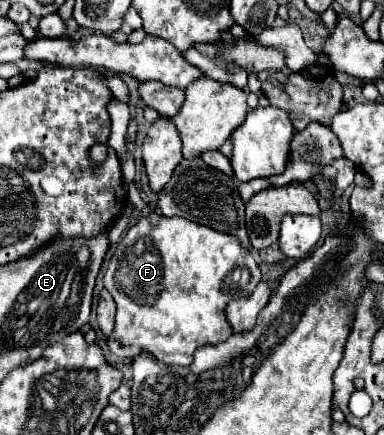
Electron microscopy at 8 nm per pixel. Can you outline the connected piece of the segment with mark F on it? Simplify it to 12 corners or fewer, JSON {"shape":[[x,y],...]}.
{"shape":[[150,213],[104,275],[106,339],[190,365],[232,335],[260,267],[236,237]]}

